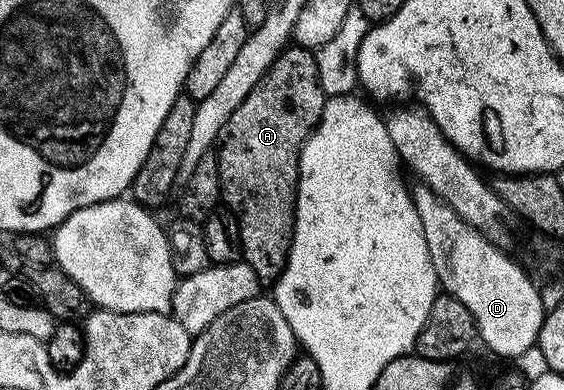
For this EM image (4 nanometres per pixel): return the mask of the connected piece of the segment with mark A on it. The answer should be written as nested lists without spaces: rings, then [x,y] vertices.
[[[289,45],[273,62],[271,69],[247,93],[243,105],[227,117],[221,137],[215,144],[215,154],[219,165],[221,198],[228,214],[237,218],[241,238],[241,259],[251,269],[255,269],[262,284],[272,284],[283,273],[289,260],[289,250],[293,244],[293,220],[297,218],[297,178],[301,147],[309,139],[309,134],[321,120],[327,96],[319,79],[319,65],[316,54],[308,47]]]

